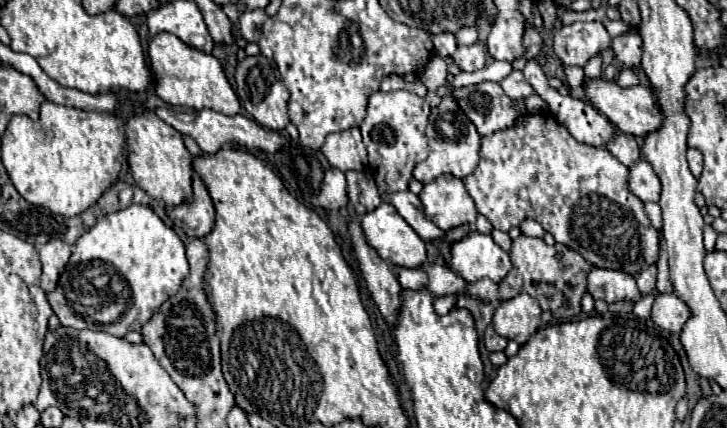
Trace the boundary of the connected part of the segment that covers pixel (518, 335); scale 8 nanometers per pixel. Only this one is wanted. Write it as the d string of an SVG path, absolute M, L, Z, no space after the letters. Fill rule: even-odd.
M521 293L519 297L501 301L491 325L501 337L513 339L519 345L523 345L543 325L541 313L543 309L539 307L539 303L533 297Z

